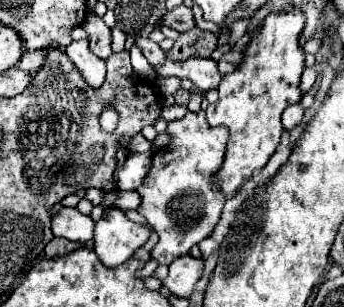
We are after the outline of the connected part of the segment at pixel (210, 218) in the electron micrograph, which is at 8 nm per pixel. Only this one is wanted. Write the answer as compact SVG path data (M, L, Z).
M189 111L183 119L171 121L167 133L171 135L171 143L153 155L151 171L147 173L145 183L137 189L141 195L137 211L159 235L159 243L151 251L151 257L159 265L171 265L177 257L187 255L201 239L209 237L225 205L223 193L211 185L211 177L223 163L229 135L227 129L209 127L205 111Z

